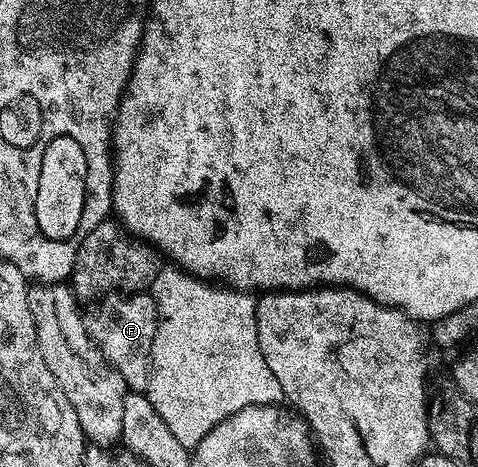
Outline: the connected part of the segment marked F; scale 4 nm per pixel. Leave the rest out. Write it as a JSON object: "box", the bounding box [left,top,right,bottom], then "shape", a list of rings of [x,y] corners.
{"box":[84,292,160,391],"shape":[[[113,292],[105,294],[93,306],[96,307],[84,315],[88,334],[103,352],[105,360],[120,373],[129,391],[147,391],[152,375],[156,324],[160,320],[155,298],[148,292]]]}

